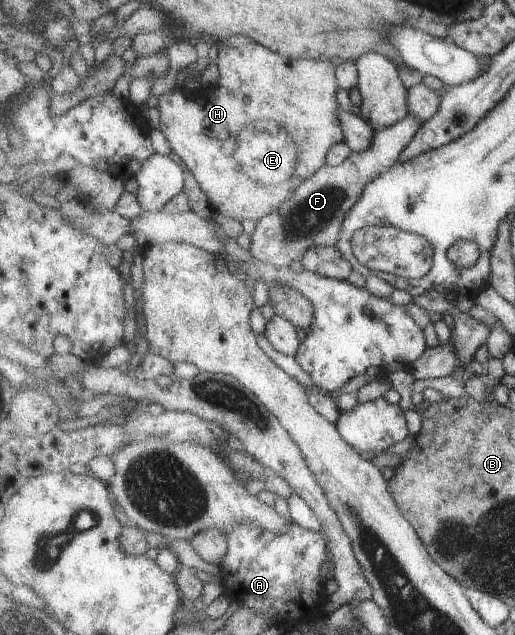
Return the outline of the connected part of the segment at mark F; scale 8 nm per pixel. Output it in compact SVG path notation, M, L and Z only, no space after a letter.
M408 115L406 119L400 121L396 125L377 131L374 139L374 145L362 153L353 152L348 161L344 161L342 165L333 166L324 165L320 171L317 171L310 179L306 179L294 195L290 195L286 201L280 205L280 209L272 211L270 215L262 218L258 222L258 226L252 235L252 244L250 252L266 263L272 263L276 267L291 267L294 261L302 261L304 255L312 249L312 247L336 246L340 237L342 237L342 229L344 229L344 221L348 217L348 213L358 205L360 197L364 195L366 187L376 181L378 177L382 177L387 171L390 171L396 163L399 162L400 156L410 147L410 144L416 139L416 135L420 133L420 129L424 127L424 123L416 117L416 115Z

